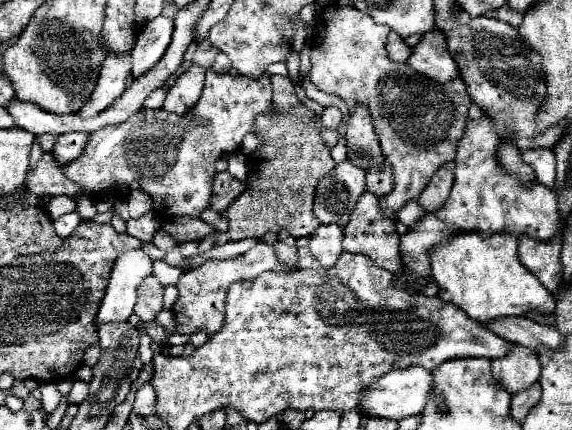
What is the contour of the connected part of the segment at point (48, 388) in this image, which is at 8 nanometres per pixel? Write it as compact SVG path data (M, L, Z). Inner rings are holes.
M41 383L39 389L41 389L41 393L43 393L43 399L41 399L43 409L45 409L47 413L53 413L53 411L57 409L57 405L61 403L61 397L63 397L63 395L57 391L57 385L55 385L55 383Z

